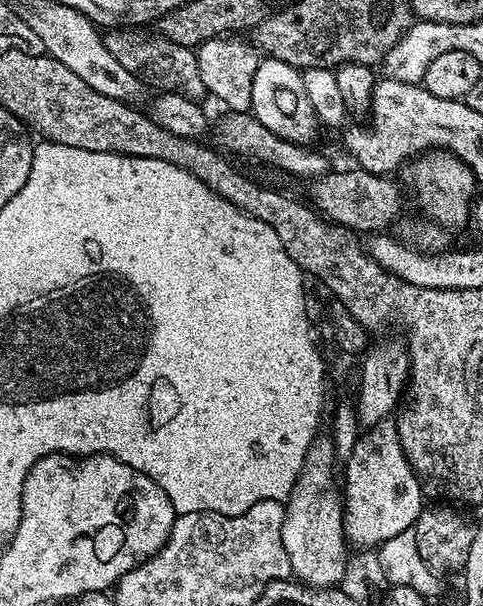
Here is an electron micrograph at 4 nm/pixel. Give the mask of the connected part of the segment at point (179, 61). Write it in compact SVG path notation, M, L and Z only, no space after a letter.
M111 29L102 36L103 44L117 57L117 61L124 69L129 69L133 77L143 80L144 84L151 83L160 92L175 91L196 101L202 100L202 96L208 94L205 85L201 81L198 69L198 57L196 52L185 45L177 45L169 41L165 36L152 33L152 35L139 35L135 29Z

